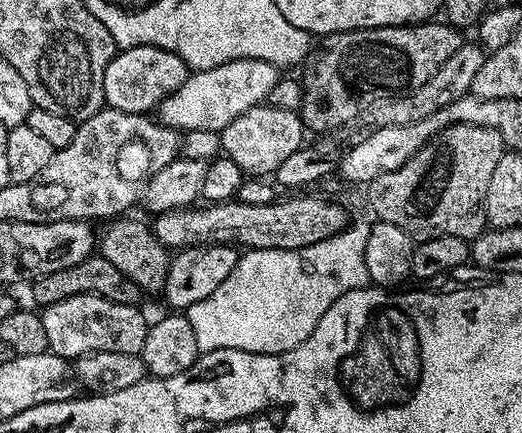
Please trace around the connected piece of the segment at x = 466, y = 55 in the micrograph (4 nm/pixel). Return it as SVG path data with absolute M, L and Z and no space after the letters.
M463 43L462 47L456 50L456 54L452 54L452 58L448 58L448 62L444 62L444 66L440 66L440 70L436 70L436 74L432 74L432 78L428 78L428 82L424 82L424 86L420 86L420 90L417 92L409 92L406 96L389 96L371 100L364 109L364 120L366 116L367 122L374 128L408 126L412 122L420 122L424 118L444 110L444 106L467 95L470 92L472 80L479 73L480 66L484 66L487 57L482 44L473 43Z

